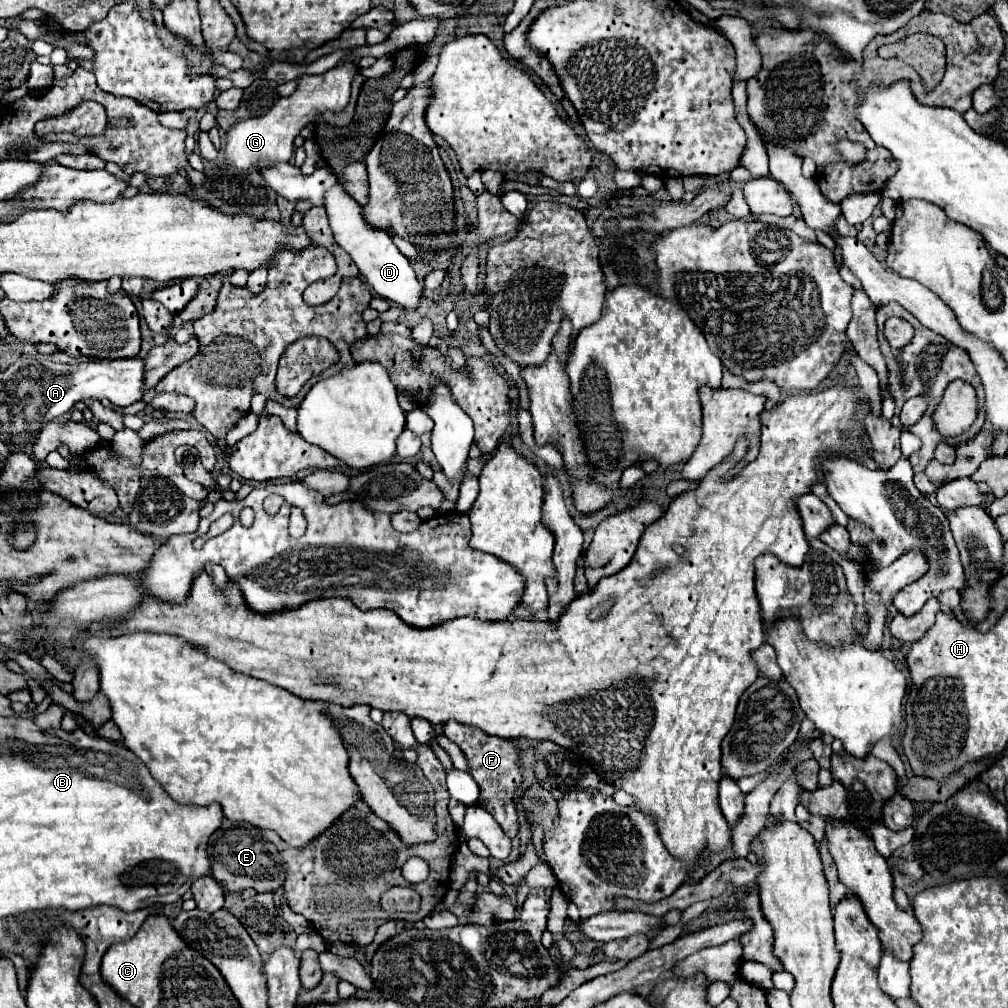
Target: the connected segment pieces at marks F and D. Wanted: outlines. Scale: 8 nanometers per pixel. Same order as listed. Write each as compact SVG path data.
M446 723L444 735L448 739L452 739L464 751L464 755L470 763L470 773L480 787L478 805L484 807L498 821L498 825L504 829L504 833L510 839L514 839L514 835L518 833L518 811L514 805L514 789L522 781L522 775L520 775L520 769L516 763L516 759L518 759L516 745L512 741L500 739L500 737L490 737L476 727L474 729L464 727L462 723Z
M340 185L332 187L332 191L328 191L328 195L324 199L326 199L324 207L328 211L328 219L330 219L334 239L352 257L352 261L358 265L364 281L380 297L390 299L394 303L400 303L406 309L414 309L422 297L422 287L416 279L416 273L414 273L410 261L398 251L392 237L386 231L376 231L376 229L368 227L362 219L360 205L354 199L348 199L348 195L344 195L344 191L340 191Z

